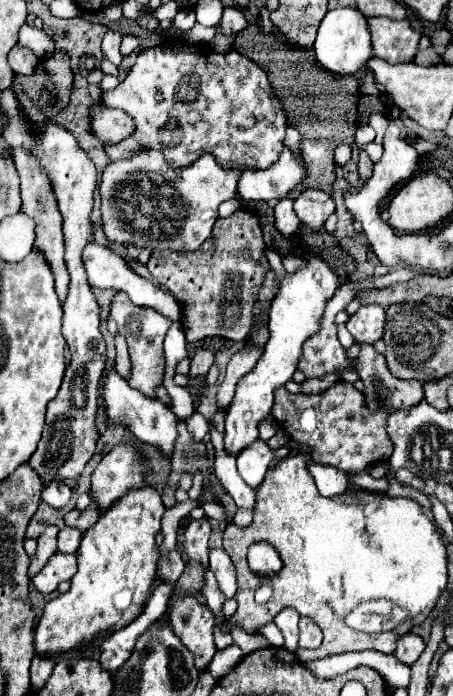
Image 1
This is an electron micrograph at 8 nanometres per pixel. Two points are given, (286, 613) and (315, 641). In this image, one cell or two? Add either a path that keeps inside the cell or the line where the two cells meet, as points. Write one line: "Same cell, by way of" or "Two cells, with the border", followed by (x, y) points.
Two cells, with the border (300, 617), (298, 623), (298, 629), (300, 630), (300, 640), (298, 645), (300, 646), (300, 648)

